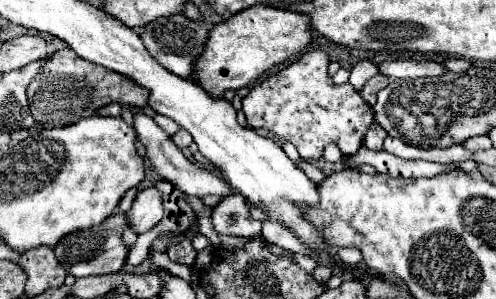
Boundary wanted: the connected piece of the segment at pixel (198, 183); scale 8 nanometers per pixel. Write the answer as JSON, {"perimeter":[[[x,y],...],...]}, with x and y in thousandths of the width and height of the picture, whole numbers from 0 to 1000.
{"perimeter":[[[274,375],[274,381],[270,381],[270,428],[274,428],[274,441],[278,441],[282,475],[294,488],[294,522],[298,522],[302,548],[310,555],[310,569],[315,569],[323,589],[331,589],[339,609],[355,615],[371,649],[411,662],[411,656],[423,656],[423,649],[460,656],[464,642],[476,642],[452,595],[444,595],[444,589],[427,582],[423,569],[411,569],[411,562],[403,562],[399,548],[383,542],[383,535],[367,515],[367,502],[347,475],[347,462],[343,462],[302,388]]]}

